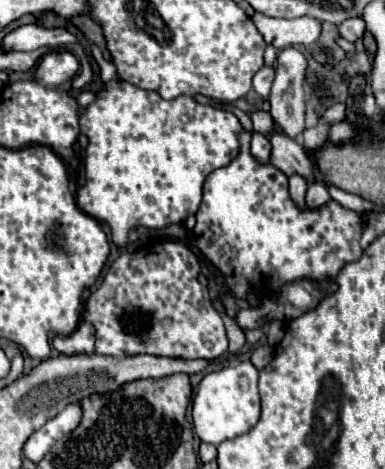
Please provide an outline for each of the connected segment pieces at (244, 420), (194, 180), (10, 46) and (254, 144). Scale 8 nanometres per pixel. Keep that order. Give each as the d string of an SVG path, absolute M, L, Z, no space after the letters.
M251 360L239 362L235 368L223 368L217 372L207 374L199 390L193 398L193 428L201 442L219 446L225 440L231 440L247 430L251 430L261 412L259 392L257 392L257 374L259 370L251 364Z
M107 82L105 86L107 88L97 92L97 100L79 118L81 132L87 134L89 146L85 152L87 182L77 192L77 204L91 218L105 222L111 228L113 244L125 248L129 230L137 226L163 228L179 224L199 210L207 176L227 166L239 154L237 134L243 128L231 112L197 104L191 96L163 100L157 92L137 88L129 82Z
M27 24L5 36L5 50L35 50L41 46L61 46L71 44L77 38L61 28L43 28L37 24Z
M253 134L253 138L251 138L251 156L259 164L269 164L271 144L269 144L269 140L263 134Z

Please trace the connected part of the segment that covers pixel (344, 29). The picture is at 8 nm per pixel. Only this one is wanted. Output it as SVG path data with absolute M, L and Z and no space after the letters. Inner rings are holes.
M349 18L349 20L345 20L345 22L339 26L339 32L341 32L341 36L343 36L345 40L355 42L357 38L363 36L365 24L363 24L361 18Z

